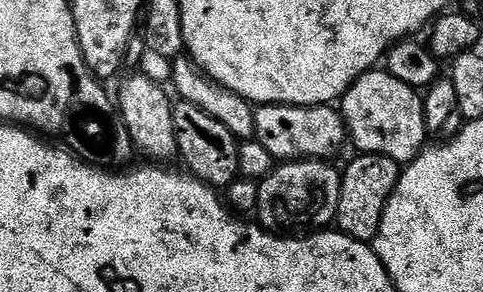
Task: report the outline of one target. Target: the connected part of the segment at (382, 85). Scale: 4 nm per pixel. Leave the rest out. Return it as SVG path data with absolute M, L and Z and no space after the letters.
M377 68L364 73L342 97L340 111L348 129L349 139L361 154L381 154L390 156L390 160L395 162L407 164L420 155L427 143L423 97L415 87L404 84L387 70Z

